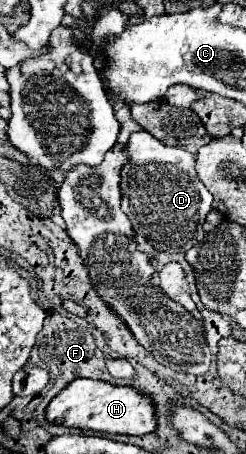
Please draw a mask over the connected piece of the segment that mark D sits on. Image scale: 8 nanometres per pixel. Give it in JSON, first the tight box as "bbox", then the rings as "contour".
{"bbox":[122,129,212,249],"contour":[[[140,129],[126,143],[128,163],[122,167],[122,211],[130,217],[134,233],[146,237],[156,249],[202,241],[204,217],[212,209],[212,195],[202,185],[194,169],[194,155],[168,147],[152,133]]]}

